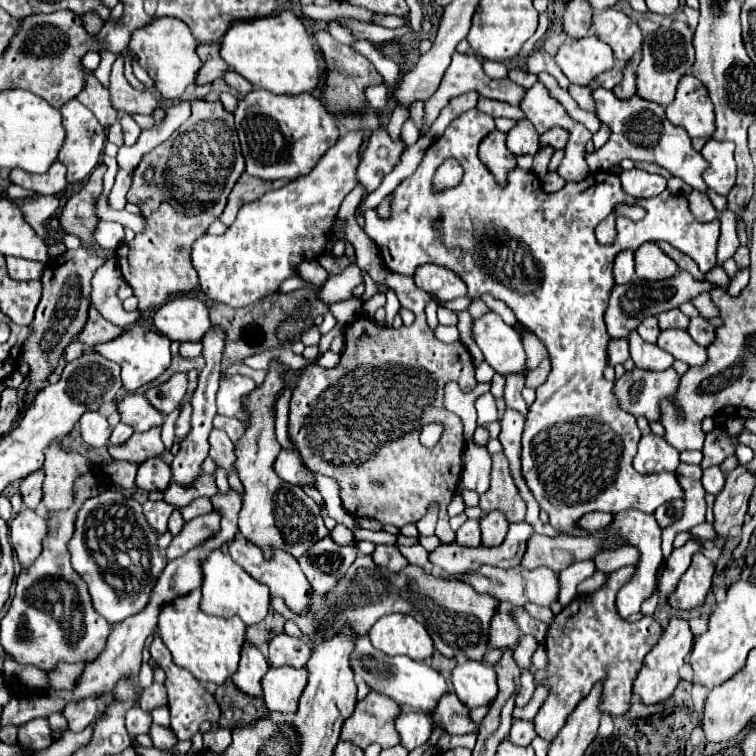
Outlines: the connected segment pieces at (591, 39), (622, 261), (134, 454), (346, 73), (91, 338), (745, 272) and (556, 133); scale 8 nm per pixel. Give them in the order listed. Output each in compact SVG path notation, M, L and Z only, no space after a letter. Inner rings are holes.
M587 36L565 42L555 62L573 84L589 86L595 76L613 66L613 52L597 36Z
M623 250L615 258L615 268L613 276L617 284L627 284L635 276L635 260L633 260L633 250Z
M161 428L149 430L149 432L135 432L125 444L113 446L109 444L109 454L115 460L127 460L127 462L143 462L151 456L159 456L165 450L161 442Z
M317 32L315 40L325 56L327 62L327 86L323 88L323 102L331 112L343 110L343 112L355 112L365 106L365 88L373 84L383 84L381 74L373 68L373 64L357 54L351 46L339 44L335 38L331 38L329 32Z
M91 306L89 308L89 322L85 324L85 330L79 334L79 340L89 348L89 346L95 346L97 342L109 342L109 340L117 338L121 332L123 332L123 328L105 320L99 314L99 310L95 306Z
M743 268L731 278L731 284L727 286L727 294L735 298L747 286L747 282L749 282L749 268Z
M549 130L547 134L543 134L543 136L539 138L539 146L541 146L541 148L551 146L553 150L565 148L565 130Z

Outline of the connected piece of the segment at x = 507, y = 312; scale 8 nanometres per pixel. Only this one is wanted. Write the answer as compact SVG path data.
M483 294L481 296L483 298L483 302L489 306L489 310L493 310L493 312L497 312L509 326L515 326L517 324L517 318L515 318L515 314L511 312L511 308L503 302L503 300L497 300L497 298L493 298L491 294Z

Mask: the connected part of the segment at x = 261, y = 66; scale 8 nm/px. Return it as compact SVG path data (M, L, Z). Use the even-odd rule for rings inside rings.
M283 10L269 18L233 24L223 36L221 56L255 88L263 88L273 94L311 94L317 88L321 76L319 54L307 28L293 10Z

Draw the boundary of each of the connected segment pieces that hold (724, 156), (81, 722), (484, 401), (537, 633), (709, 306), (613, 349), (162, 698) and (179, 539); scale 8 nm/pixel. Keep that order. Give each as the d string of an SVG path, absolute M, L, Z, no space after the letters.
M707 140L701 150L701 156L707 160L707 168L703 172L703 182L715 190L717 194L729 194L735 182L735 160L733 160L733 142L717 142Z
M85 698L81 702L67 704L63 710L63 716L67 718L71 732L81 732L95 720L97 702L95 702L95 698Z
M491 392L481 395L481 398L475 402L475 408L477 408L479 424L487 424L487 422L497 420L496 399Z
M511 608L511 614L513 614L513 618L515 618L515 622L517 622L519 630L521 630L521 634L531 634L531 636L535 636L539 640L539 644L543 644L547 628L549 628L547 624L531 618L525 612L525 608Z
M699 294L697 302L693 302L693 304L699 308L699 312L701 312L703 318L717 318L719 316L719 308L713 304L713 300L711 300L709 294Z
M611 338L607 344L607 366L623 364L629 358L629 342L627 338Z
M153 682L149 688L143 690L143 694L139 698L139 708L145 712L151 712L159 706L167 706L167 690L163 684Z
M205 514L201 518L193 518L193 522L187 522L183 526L183 530L173 536L169 548L167 548L167 558L175 560L183 554L187 554L193 546L199 546L199 542L205 542L205 538L209 538L209 534L217 534L217 526L219 526L219 518L217 514Z

